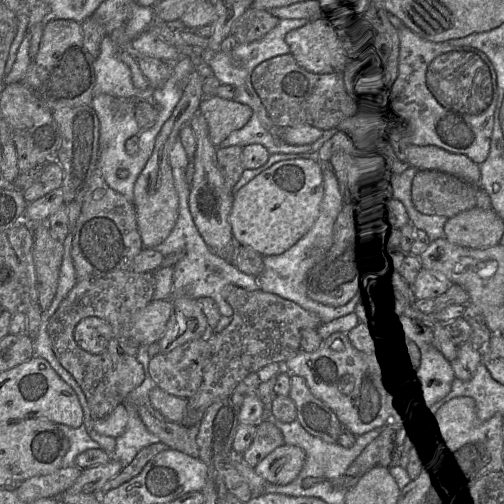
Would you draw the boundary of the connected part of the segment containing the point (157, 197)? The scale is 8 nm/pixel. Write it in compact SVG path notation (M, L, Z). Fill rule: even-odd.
M204 59L194 61L195 69L183 90L183 95L174 109L171 117L163 125L151 157L146 163L134 185L134 206L136 209L138 230L144 248L154 248L161 244L170 234L178 217L179 199L174 186L172 168L169 163L169 152L178 139L180 130L188 125L192 118L199 113L203 101L203 83L211 75L212 70Z

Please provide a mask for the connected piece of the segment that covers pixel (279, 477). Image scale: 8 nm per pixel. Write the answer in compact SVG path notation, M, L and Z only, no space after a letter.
M284 444L266 456L254 468L258 475L274 485L286 485L294 481L305 463L304 451Z

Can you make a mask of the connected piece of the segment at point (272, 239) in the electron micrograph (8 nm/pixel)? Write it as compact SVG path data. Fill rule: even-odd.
M305 158L279 161L234 194L229 215L233 237L264 257L280 255L312 228L323 196L323 170L318 162Z

